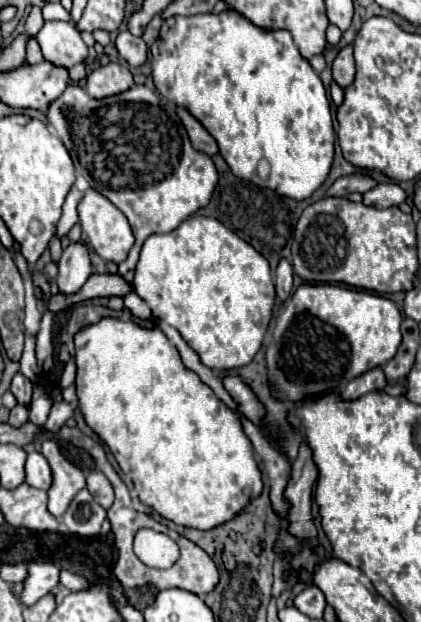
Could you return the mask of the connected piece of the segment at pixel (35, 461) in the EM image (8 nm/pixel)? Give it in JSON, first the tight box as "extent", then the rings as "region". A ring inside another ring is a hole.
{"extent":[27,452,53,490],"region":[[[31,452],[27,456],[27,484],[41,488],[41,490],[49,490],[53,484],[53,474],[51,474],[51,466],[45,460],[45,456],[41,452]]]}

